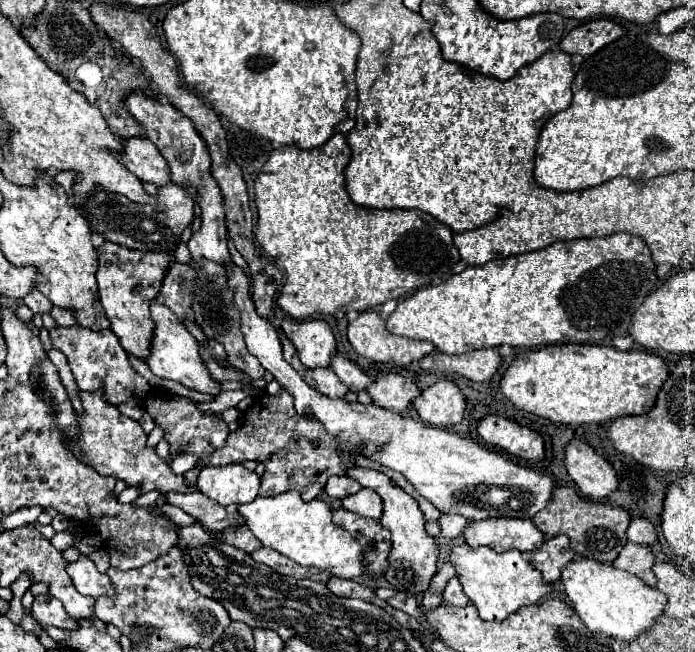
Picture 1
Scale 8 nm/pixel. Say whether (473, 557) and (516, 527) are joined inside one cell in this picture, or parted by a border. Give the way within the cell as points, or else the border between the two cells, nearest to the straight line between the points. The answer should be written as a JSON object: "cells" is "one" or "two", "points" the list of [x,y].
{"cells":"two","points":[[466,543],[471,547],[489,546],[496,550],[496,552],[501,553],[516,549],[527,555]]}

